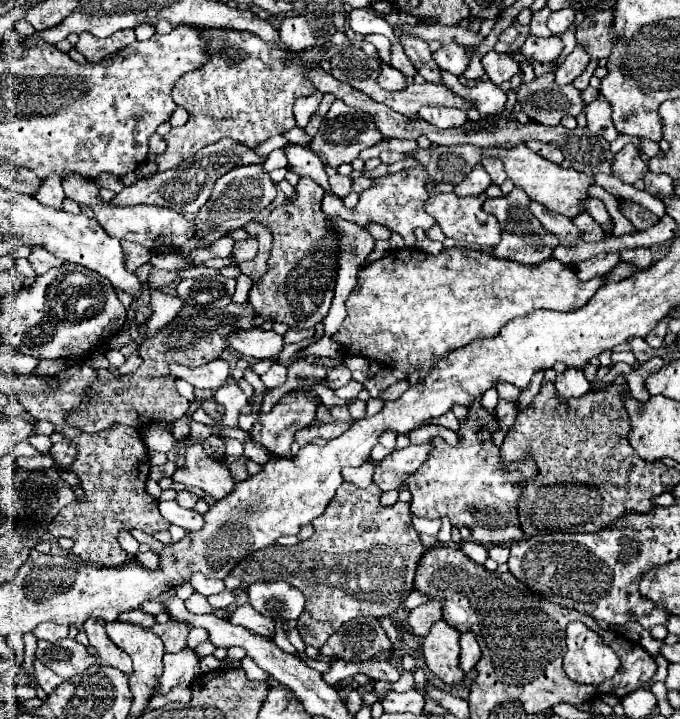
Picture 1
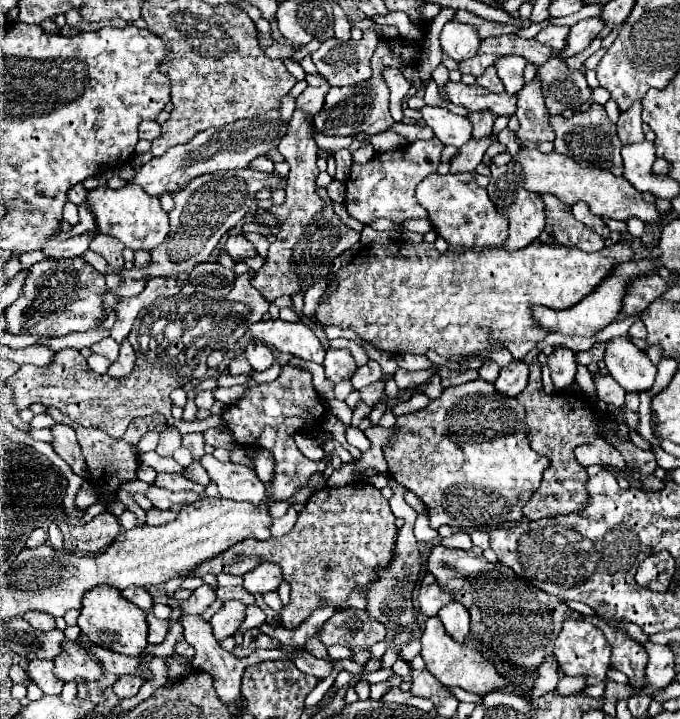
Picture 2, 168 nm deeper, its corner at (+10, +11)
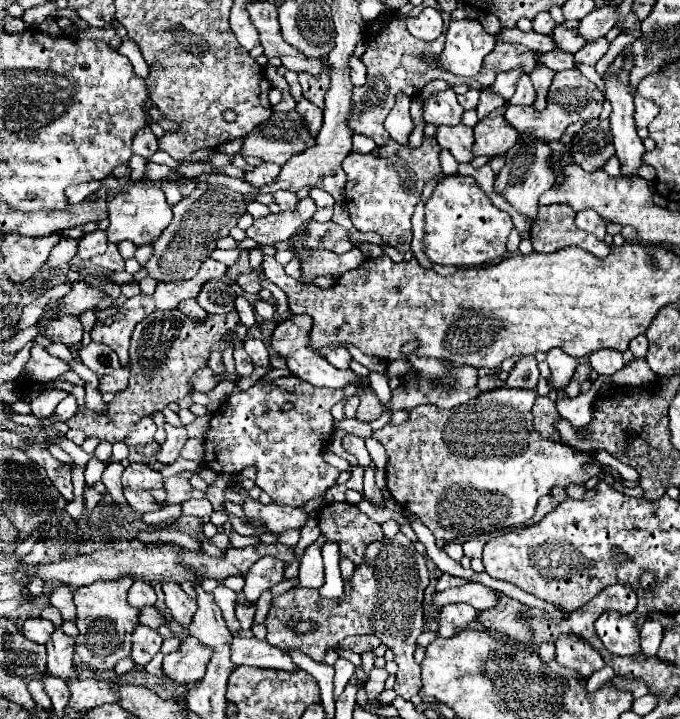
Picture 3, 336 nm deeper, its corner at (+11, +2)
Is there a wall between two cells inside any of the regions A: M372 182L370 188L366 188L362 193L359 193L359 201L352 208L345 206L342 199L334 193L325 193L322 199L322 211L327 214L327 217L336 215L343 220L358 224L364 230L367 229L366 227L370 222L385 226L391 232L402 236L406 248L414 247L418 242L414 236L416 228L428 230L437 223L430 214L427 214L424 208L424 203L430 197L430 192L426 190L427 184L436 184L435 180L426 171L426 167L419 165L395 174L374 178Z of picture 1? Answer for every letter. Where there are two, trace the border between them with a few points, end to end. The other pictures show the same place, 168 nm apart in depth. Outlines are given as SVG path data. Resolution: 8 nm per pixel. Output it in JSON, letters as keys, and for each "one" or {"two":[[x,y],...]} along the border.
{"A":"one"}

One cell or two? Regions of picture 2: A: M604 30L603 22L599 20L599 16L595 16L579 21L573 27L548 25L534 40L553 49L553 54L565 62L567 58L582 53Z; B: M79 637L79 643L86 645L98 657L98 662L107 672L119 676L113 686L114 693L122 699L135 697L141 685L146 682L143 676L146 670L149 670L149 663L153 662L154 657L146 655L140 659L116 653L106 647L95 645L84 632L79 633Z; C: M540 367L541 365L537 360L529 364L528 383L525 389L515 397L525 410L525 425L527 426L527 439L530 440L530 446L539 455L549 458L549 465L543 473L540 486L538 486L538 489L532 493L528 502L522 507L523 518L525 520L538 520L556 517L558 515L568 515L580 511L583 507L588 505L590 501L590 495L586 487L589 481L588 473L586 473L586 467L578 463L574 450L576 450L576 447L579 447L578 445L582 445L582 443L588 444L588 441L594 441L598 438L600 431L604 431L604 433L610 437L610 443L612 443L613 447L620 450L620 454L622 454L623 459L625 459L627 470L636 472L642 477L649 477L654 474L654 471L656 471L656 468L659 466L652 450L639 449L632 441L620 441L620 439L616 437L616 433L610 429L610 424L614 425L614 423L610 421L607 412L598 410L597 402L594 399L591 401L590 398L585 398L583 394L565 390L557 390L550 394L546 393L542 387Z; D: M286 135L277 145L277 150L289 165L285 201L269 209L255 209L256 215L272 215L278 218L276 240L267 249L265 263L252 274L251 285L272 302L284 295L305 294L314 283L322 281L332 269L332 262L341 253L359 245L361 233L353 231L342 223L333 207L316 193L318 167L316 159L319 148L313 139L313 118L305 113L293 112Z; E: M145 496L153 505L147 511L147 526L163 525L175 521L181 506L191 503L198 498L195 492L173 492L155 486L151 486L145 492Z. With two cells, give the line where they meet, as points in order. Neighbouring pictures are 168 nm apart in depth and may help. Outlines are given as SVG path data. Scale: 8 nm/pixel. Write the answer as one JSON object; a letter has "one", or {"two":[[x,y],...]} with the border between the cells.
{"A":{"two":[[569,27],[566,33],[565,44],[557,55]]},"B":{"two":[[141,659],[133,674],[127,673],[119,676]]},"C":"one","D":"one","E":{"two":[[181,505],[175,503],[166,510],[153,506]]}}

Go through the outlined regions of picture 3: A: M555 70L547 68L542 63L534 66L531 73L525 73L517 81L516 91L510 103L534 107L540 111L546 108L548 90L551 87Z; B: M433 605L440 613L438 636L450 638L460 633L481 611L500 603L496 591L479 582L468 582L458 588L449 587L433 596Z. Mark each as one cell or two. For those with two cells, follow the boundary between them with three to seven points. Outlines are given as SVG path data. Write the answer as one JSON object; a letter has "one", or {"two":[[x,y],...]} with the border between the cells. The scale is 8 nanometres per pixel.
{"A":{"two":[[528,73],[527,75],[535,91],[533,105]]},"B":{"two":[[438,609],[450,602],[466,602],[477,613]]}}

